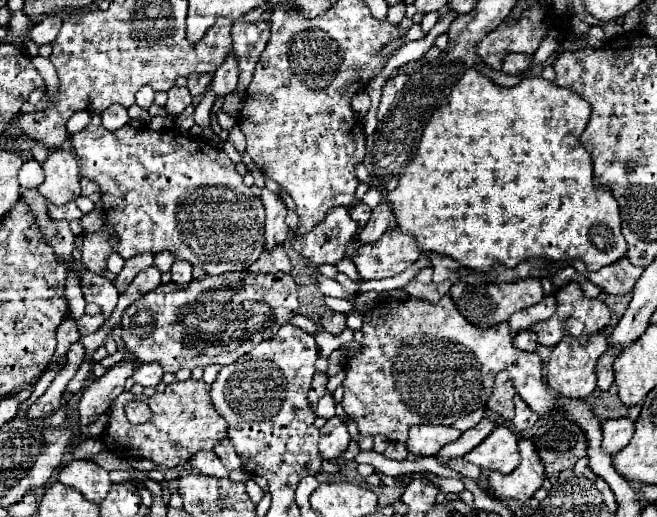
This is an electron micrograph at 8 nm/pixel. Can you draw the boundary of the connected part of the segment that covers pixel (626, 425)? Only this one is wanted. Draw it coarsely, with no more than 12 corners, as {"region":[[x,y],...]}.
{"region":[[628,418],[602,424],[602,448],[610,456],[618,454],[634,434]]}

